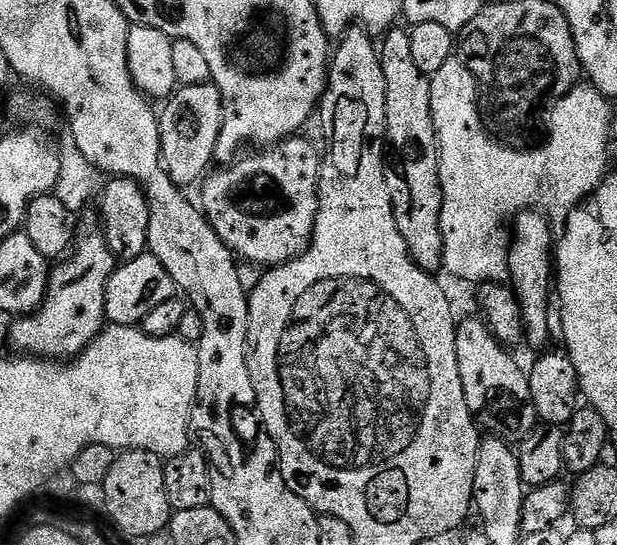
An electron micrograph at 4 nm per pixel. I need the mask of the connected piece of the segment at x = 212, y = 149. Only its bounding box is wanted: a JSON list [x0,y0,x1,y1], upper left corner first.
[158,82,222,188]

